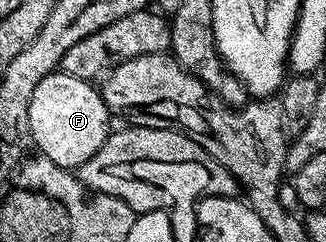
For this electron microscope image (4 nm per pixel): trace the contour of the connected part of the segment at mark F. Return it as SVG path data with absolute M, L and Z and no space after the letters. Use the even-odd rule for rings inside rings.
M56 69L51 74L41 77L37 89L33 89L33 97L29 101L30 142L36 143L38 154L49 157L57 165L68 169L77 169L106 141L112 130L113 116L107 110L102 94L95 91L90 82Z

